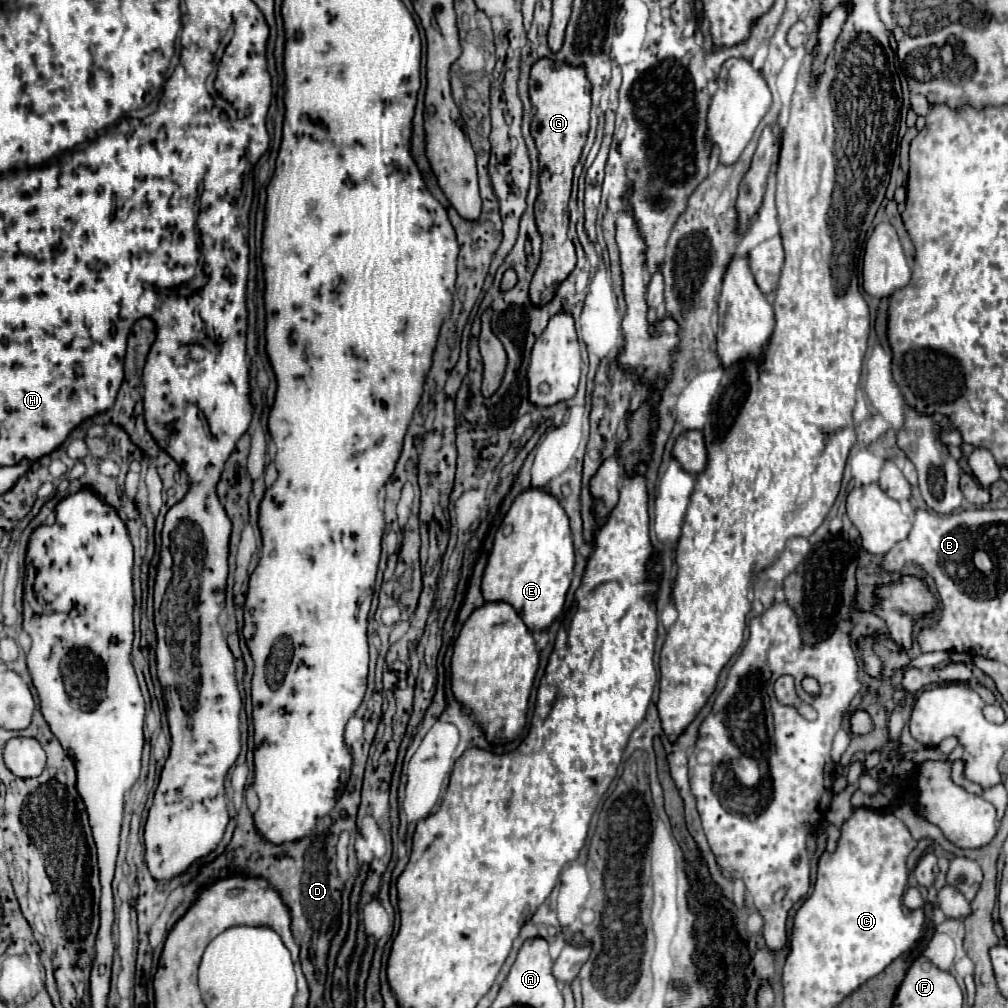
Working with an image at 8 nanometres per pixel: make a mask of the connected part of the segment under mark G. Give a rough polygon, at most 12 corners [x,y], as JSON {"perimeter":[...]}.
{"perimeter":[[584,68],[530,70],[542,260],[530,302],[548,304],[576,266],[572,172],[590,118]]}

